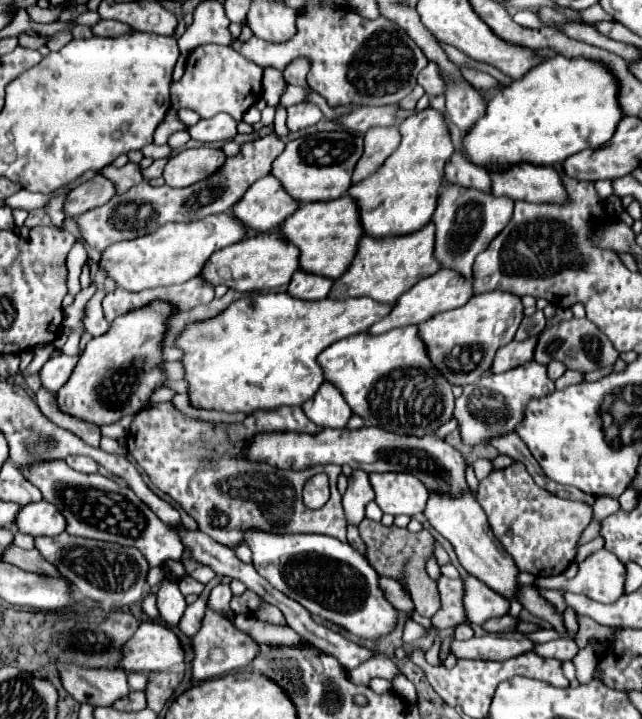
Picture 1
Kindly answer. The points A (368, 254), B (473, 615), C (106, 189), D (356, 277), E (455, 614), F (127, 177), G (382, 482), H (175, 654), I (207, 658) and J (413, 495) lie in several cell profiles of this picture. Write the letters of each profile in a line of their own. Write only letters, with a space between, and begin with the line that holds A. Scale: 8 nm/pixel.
A D
B
C
E
F
G J
H
I

